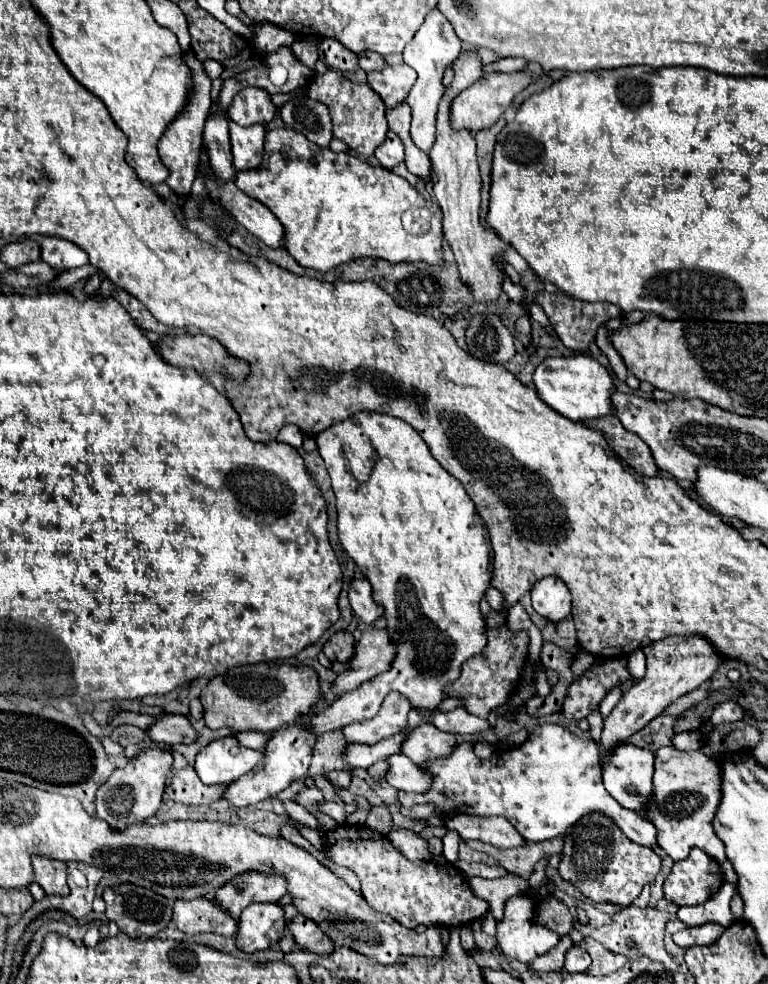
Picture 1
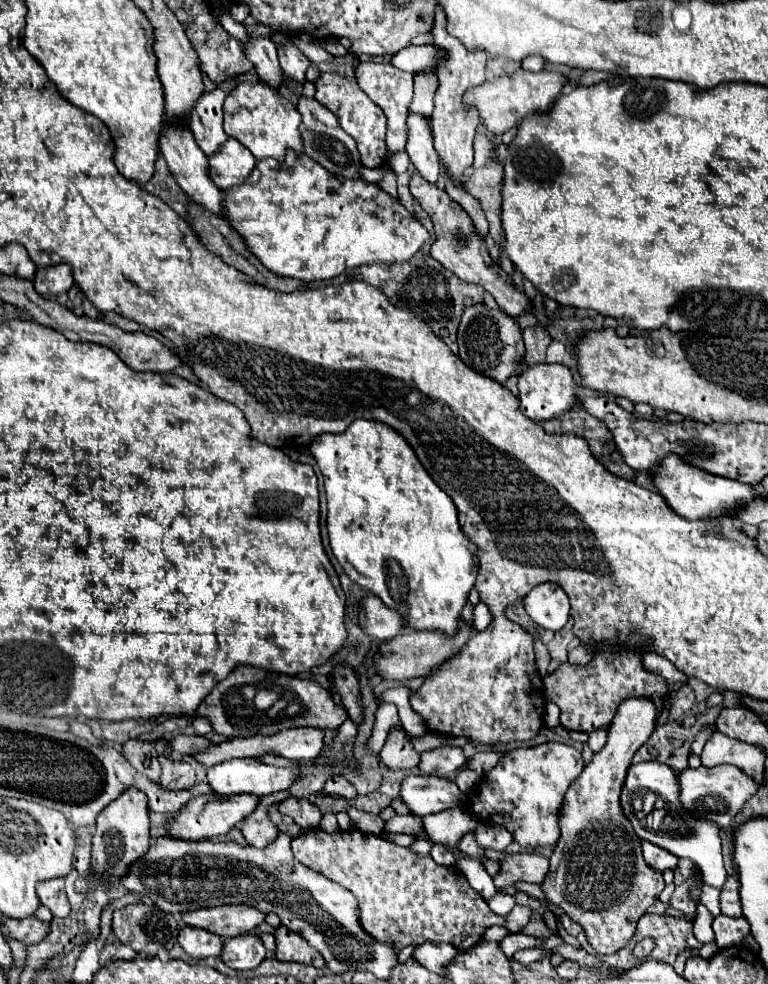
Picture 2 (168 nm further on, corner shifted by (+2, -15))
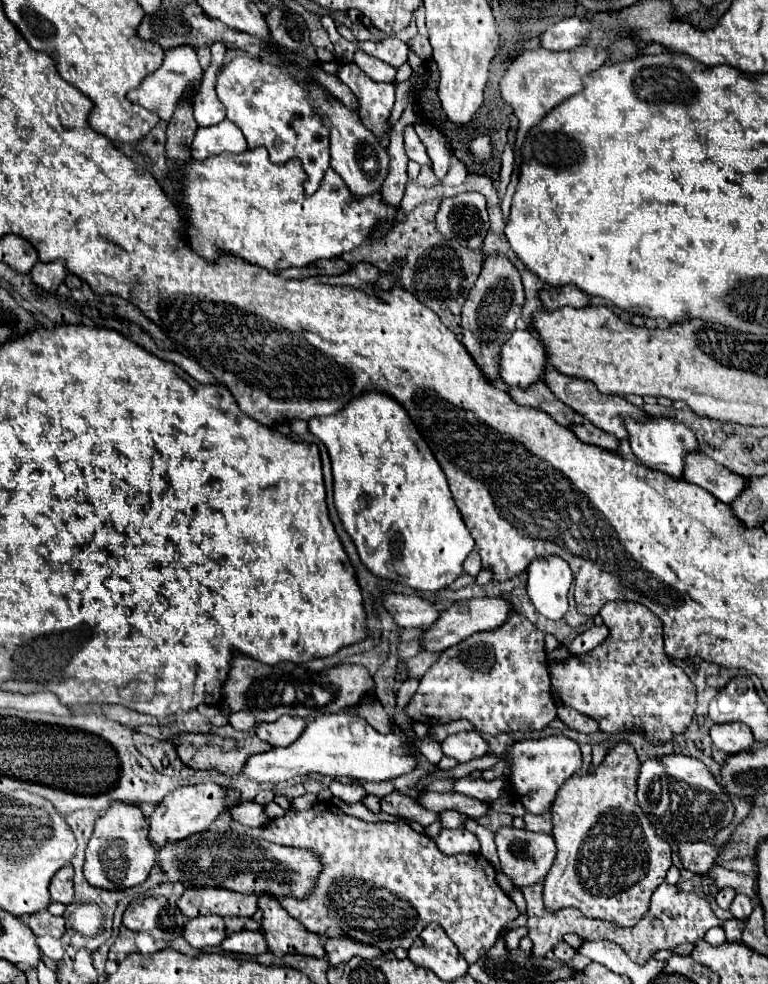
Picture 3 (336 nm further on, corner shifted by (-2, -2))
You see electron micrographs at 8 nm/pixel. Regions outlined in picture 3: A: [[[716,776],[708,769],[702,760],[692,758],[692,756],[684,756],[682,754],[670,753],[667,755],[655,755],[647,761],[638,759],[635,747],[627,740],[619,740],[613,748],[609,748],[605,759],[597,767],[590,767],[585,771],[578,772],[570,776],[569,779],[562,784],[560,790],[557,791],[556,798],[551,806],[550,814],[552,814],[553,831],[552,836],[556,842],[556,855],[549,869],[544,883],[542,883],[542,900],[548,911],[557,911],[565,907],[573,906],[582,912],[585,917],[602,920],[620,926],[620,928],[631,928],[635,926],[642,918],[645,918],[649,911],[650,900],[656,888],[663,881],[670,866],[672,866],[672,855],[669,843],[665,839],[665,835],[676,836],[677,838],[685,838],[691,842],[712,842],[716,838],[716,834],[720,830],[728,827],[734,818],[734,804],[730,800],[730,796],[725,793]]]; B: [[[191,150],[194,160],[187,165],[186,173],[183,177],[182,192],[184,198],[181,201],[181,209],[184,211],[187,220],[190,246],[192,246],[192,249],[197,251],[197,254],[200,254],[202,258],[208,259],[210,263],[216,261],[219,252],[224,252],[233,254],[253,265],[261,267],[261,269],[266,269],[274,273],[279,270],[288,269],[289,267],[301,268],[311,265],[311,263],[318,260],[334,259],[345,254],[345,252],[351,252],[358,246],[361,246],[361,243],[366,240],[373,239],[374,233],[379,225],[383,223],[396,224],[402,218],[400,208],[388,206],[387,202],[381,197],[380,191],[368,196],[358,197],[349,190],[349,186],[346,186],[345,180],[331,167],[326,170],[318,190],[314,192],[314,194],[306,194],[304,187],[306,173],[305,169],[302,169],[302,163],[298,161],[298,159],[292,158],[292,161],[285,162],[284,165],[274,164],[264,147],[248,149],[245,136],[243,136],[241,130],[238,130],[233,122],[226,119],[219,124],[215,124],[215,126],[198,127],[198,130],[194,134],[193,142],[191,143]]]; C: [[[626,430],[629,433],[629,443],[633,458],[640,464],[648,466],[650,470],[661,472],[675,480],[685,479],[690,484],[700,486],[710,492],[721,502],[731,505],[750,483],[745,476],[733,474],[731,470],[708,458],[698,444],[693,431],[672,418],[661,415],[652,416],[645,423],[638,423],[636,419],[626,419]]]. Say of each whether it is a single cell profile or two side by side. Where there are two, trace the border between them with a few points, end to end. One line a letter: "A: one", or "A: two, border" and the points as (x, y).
A: two, border (641, 762), (636, 777), (635, 797), (637, 805), (648, 821), (664, 836)
B: two, border (248, 149), (240, 153), (223, 152), (217, 155), (210, 155), (202, 160), (194, 159)
C: two, border (702, 452), (692, 453), (685, 459), (684, 478)

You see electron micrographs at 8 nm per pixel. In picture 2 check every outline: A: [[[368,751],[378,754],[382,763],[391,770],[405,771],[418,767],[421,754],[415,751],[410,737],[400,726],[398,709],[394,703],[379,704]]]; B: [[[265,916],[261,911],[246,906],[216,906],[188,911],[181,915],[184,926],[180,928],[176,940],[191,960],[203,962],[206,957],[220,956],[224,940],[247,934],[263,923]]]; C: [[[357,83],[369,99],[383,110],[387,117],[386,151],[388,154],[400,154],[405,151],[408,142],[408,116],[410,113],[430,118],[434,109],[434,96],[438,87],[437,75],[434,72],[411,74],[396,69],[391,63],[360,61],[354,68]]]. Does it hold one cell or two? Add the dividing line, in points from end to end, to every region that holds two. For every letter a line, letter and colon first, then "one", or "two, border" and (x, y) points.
A: two, border (400, 726), (394, 727), (388, 733), (378, 753)
B: two, border (184, 925), (204, 928), (217, 934), (223, 940)
C: two, border (414, 74), (413, 94), (408, 104), (409, 113)

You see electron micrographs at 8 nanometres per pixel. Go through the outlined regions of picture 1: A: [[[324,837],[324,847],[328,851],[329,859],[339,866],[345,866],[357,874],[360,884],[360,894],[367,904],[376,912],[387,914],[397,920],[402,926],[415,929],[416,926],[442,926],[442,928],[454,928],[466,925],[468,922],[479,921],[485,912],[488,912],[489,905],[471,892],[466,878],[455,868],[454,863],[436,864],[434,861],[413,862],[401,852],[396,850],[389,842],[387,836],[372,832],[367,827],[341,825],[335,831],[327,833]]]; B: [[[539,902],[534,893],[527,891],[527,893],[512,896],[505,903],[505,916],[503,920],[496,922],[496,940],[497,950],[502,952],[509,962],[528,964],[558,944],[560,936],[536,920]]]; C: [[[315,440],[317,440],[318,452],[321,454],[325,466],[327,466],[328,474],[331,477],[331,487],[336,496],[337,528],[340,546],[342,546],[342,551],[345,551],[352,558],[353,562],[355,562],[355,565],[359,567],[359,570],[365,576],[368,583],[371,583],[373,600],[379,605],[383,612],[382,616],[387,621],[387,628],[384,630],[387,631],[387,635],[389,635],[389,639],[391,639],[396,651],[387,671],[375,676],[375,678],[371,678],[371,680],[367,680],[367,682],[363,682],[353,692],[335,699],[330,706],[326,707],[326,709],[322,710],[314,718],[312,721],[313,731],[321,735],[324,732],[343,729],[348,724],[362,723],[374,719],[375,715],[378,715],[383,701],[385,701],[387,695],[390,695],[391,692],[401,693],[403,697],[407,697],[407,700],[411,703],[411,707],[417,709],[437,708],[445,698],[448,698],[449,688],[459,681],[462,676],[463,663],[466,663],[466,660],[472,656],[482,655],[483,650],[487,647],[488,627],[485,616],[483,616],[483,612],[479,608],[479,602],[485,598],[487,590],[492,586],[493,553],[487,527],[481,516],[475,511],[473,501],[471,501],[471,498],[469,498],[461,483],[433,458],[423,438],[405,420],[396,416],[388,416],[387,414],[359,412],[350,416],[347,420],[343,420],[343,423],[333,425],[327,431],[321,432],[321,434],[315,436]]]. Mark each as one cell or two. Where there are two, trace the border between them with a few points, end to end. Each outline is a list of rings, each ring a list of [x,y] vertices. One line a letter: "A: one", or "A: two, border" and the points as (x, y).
A: one
B: one
C: one

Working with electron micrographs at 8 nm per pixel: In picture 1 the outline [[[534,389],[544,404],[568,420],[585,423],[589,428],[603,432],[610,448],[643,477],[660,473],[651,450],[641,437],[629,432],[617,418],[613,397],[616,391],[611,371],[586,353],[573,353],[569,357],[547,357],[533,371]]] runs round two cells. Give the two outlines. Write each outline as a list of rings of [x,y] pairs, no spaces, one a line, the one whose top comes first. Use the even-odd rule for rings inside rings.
[[[573,353],[569,357],[547,357],[533,371],[534,389],[544,404],[568,420],[585,420],[616,415],[613,397],[616,391],[611,371],[586,353]]]
[[[617,414],[585,420],[584,423],[591,429],[603,432],[610,448],[643,477],[654,477],[660,474],[660,468],[647,444],[641,437],[626,430],[617,418]]]

